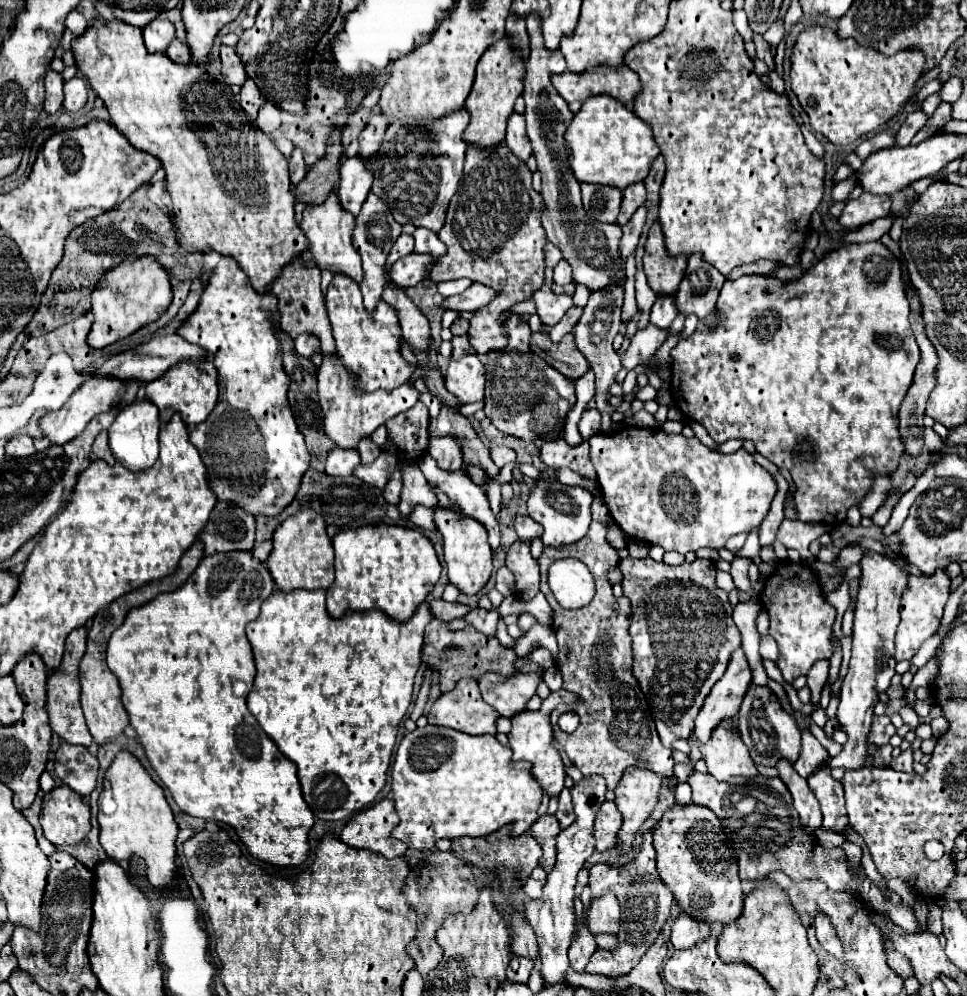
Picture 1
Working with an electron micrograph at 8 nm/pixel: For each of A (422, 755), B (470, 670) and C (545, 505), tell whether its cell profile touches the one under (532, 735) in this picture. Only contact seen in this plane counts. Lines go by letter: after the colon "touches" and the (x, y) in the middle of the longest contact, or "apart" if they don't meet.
A: touches (530, 768)
B: apart
C: apart

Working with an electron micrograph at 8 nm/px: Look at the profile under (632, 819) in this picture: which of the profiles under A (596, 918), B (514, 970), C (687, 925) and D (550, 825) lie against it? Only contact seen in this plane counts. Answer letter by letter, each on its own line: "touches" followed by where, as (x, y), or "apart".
A: apart
B: apart
C: apart
D: apart

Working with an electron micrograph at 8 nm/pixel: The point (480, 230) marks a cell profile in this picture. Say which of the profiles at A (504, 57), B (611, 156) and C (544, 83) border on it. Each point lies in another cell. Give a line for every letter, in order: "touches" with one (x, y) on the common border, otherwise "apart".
A: touches (485, 148)
B: apart
C: touches (540, 217)

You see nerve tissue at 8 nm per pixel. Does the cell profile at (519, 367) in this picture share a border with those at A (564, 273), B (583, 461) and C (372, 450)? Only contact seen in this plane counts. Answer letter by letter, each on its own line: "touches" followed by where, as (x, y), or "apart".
A: apart
B: touches (549, 439)
C: apart

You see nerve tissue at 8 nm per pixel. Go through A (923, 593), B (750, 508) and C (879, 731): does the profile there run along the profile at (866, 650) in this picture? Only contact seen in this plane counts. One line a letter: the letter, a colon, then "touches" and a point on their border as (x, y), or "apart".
A: touches (899, 619)
B: apart
C: touches (869, 730)

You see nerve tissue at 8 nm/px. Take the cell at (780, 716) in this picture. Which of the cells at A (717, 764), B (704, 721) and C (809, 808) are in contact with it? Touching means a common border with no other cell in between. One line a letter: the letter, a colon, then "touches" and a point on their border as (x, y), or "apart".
A: touches (745, 746)
B: touches (743, 699)
C: touches (783, 759)

